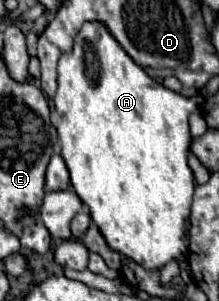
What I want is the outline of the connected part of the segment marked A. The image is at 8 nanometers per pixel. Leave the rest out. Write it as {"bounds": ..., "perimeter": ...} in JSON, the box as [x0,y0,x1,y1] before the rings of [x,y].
{"bounds":[54,21,202,269],"perimeter":[[[86,21],[74,37],[72,51],[58,61],[58,91],[54,95],[56,111],[62,117],[58,141],[72,187],[82,203],[90,207],[92,221],[106,235],[106,243],[146,269],[160,269],[172,259],[184,261],[188,253],[188,221],[194,195],[194,175],[188,167],[192,143],[188,117],[200,109],[198,99],[202,97],[184,97],[156,83],[100,21]]]}

